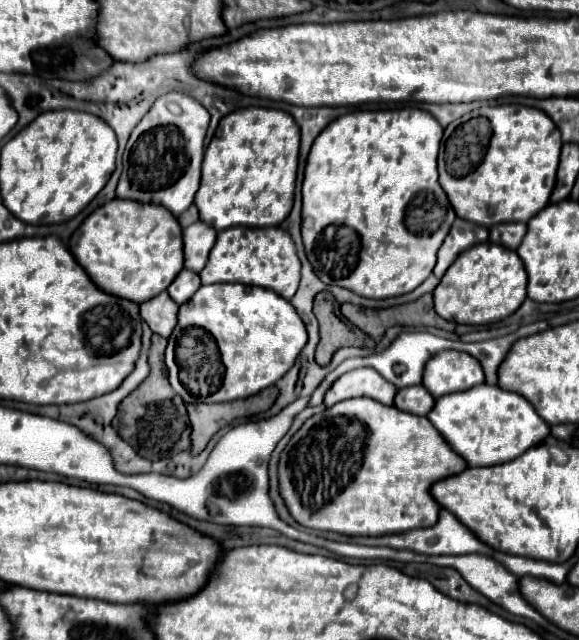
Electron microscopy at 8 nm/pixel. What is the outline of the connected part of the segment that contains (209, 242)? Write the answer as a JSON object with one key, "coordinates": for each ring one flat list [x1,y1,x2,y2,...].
{"coordinates":[[201,221,183,229,185,269,191,269,191,271,199,273,209,259,209,251,213,249,215,239,217,239,217,231,209,225,201,223]]}

